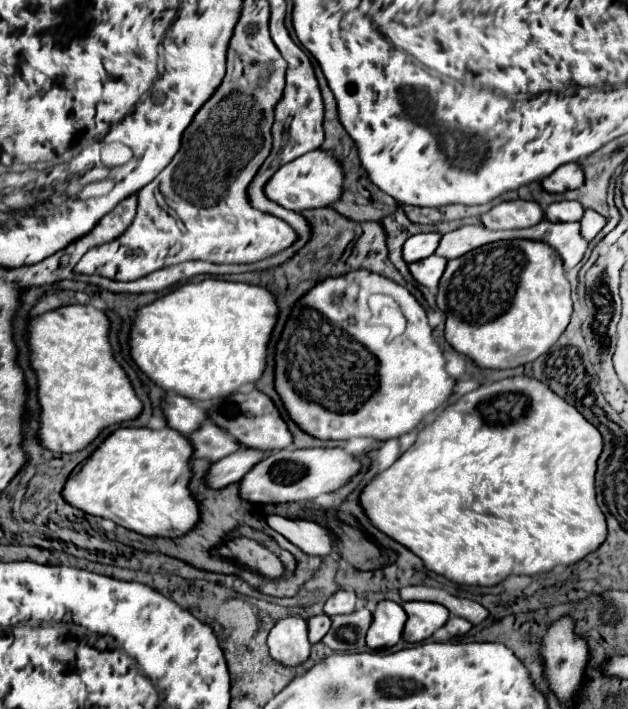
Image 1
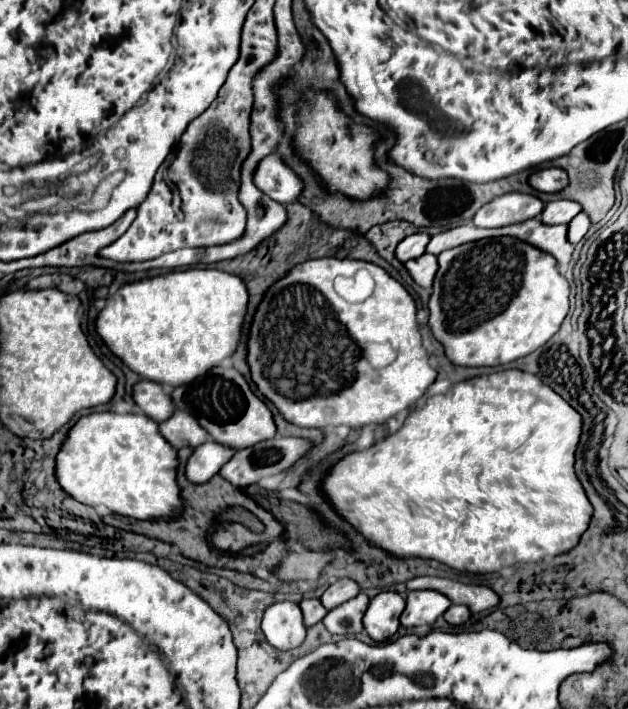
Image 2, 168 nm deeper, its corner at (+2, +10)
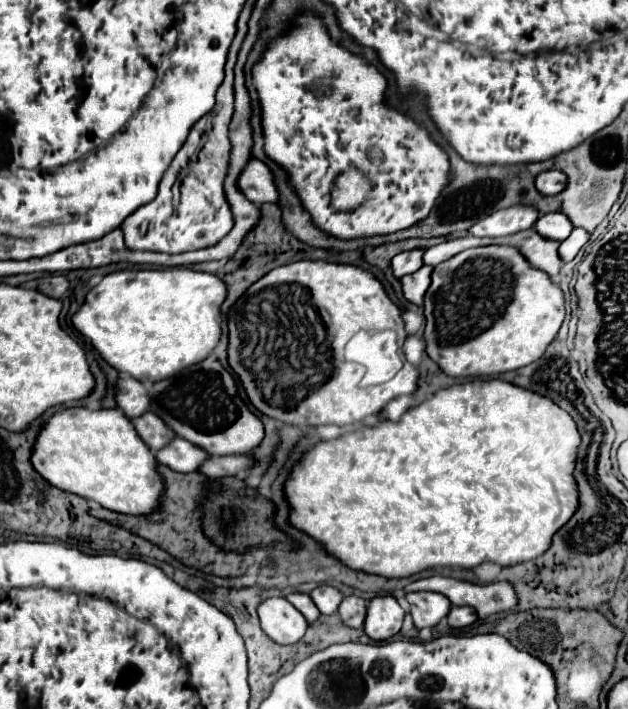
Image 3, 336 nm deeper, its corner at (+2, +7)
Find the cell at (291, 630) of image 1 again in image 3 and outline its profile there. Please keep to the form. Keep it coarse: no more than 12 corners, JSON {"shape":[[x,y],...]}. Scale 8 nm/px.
{"shape":[[284,597],[262,601],[262,631],[278,645],[298,643],[304,615]]}

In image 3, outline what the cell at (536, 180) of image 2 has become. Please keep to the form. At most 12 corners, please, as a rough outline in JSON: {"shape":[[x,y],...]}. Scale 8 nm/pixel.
{"shape":[[544,171],[536,177],[542,195],[558,195],[566,189],[562,171]]}

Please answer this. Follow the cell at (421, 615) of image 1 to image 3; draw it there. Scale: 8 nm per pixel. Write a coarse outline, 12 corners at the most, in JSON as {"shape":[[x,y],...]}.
{"shape":[[408,593],[418,629],[434,627],[452,607],[440,593]]}

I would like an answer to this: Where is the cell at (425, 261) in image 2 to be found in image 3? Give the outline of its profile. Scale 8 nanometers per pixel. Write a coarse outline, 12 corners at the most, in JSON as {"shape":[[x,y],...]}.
{"shape":[[432,267],[402,277],[402,291],[408,301],[422,305],[430,287]]}

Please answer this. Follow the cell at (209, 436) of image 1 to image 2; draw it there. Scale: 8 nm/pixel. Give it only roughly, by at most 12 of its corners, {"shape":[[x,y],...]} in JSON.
{"shape":[[176,410],[158,430],[176,450],[210,440],[190,414]]}

